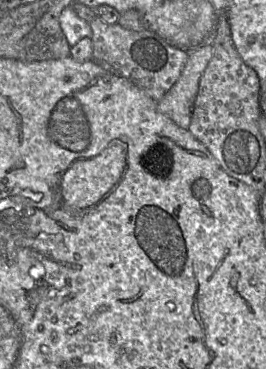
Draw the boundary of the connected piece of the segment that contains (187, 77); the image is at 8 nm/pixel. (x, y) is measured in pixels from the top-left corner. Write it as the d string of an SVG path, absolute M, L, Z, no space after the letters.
M202 46L189 53L177 82L157 102L158 110L179 127L188 129L200 78L213 55L213 46Z

